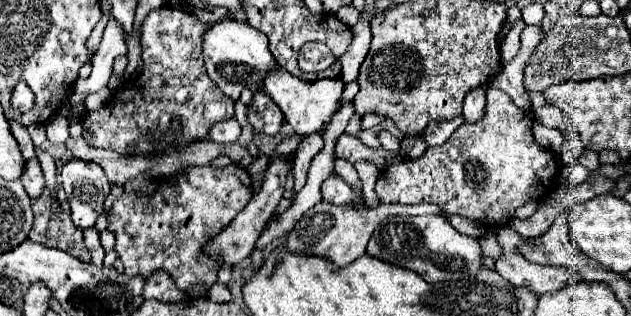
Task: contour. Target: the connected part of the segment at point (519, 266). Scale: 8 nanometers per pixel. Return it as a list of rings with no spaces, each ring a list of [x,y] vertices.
[[[504,226],[504,230],[498,232],[498,242],[504,244],[504,254],[496,262],[496,272],[502,278],[506,278],[510,284],[528,288],[530,292],[540,296],[580,280],[580,274],[576,268],[540,266],[540,264],[528,262],[524,256],[514,252],[514,244],[518,244],[518,240],[520,240],[518,234],[508,226]]]

